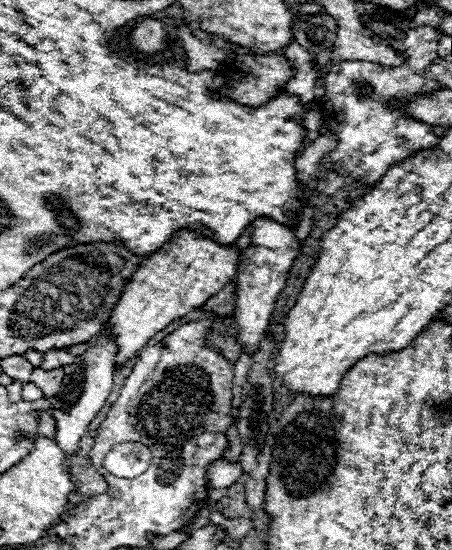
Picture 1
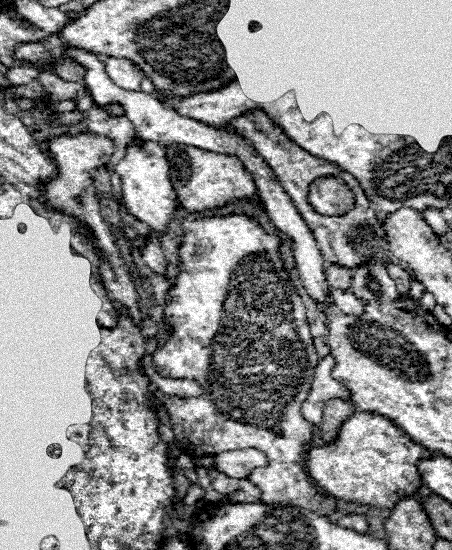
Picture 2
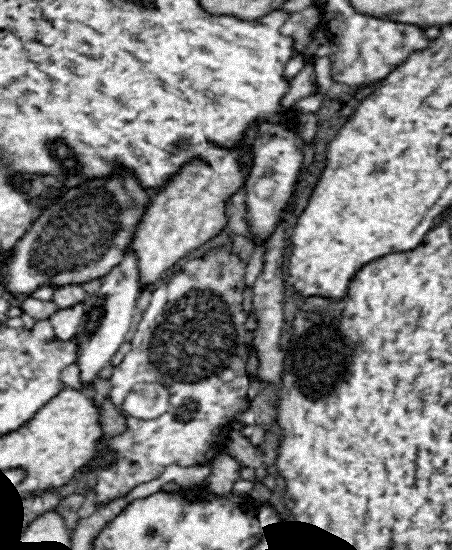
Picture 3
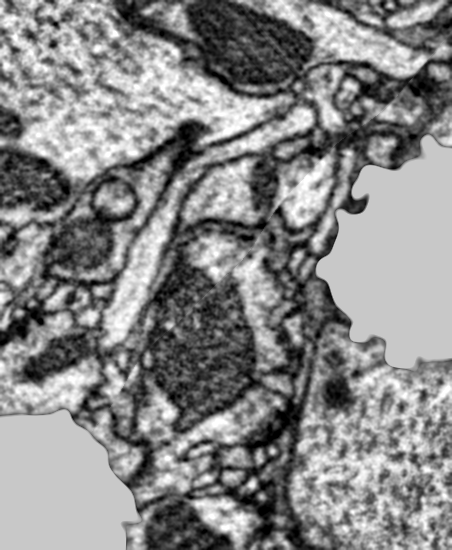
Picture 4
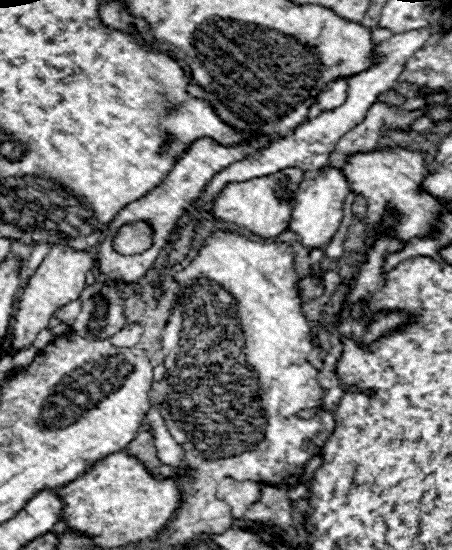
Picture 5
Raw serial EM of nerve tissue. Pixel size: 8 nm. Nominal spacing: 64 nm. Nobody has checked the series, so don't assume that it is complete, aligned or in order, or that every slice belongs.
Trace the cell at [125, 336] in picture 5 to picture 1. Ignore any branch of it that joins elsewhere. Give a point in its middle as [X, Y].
[49, 382]

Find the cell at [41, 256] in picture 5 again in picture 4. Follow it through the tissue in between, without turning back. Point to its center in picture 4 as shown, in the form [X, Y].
[0, 237]

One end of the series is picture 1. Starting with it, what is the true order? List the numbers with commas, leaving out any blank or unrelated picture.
1, 3, 4, 2, 5

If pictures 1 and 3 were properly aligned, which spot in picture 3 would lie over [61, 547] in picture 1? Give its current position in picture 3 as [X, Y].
[85, 489]

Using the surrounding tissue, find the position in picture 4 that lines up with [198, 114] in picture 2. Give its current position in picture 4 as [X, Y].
[246, 122]

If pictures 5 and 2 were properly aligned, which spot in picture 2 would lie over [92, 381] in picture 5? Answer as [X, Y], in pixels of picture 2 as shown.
[382, 342]

